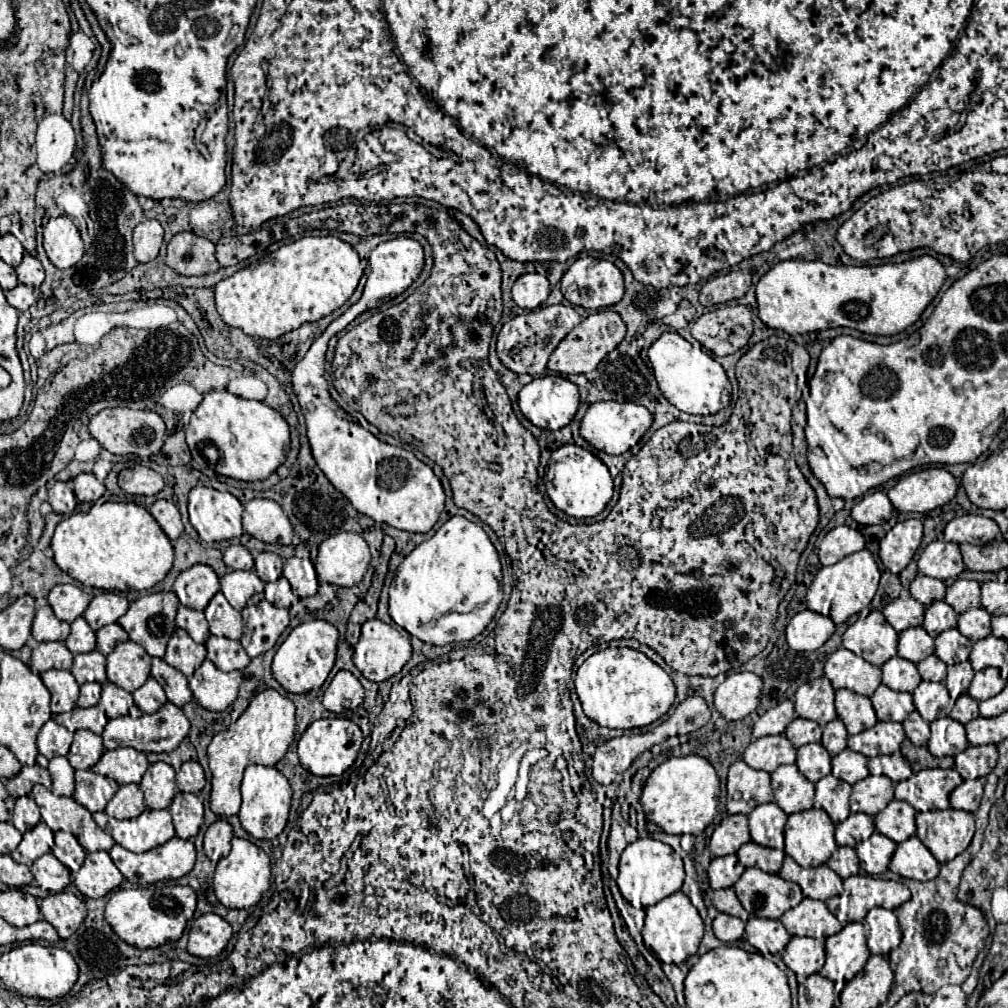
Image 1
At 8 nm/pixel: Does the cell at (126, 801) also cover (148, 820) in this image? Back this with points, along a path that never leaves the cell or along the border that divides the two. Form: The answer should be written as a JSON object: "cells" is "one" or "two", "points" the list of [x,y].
{"cells":"two","points":[[104,811],[109,817],[127,820],[136,819],[146,808]]}

